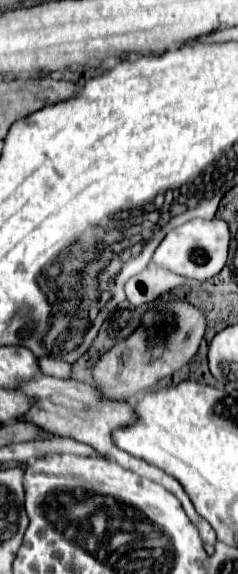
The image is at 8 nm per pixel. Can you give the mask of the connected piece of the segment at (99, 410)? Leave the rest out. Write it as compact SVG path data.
M49 375L35 377L33 381L21 385L21 391L39 399L31 407L31 411L25 415L27 421L33 421L35 425L41 425L43 429L47 429L53 435L63 435L63 437L71 437L71 439L77 439L81 443L87 443L93 449L97 449L103 457L115 461L117 465L127 467L127 469L135 471L137 475L143 475L147 479L163 485L167 491L171 491L175 497L179 497L185 513L189 515L189 519L197 527L203 543L215 545L217 535L215 535L213 527L203 517L197 515L191 499L187 497L185 489L181 487L181 483L175 477L165 475L161 469L157 469L157 467L153 467L153 465L149 465L149 463L145 463L141 459L135 459L133 455L129 455L129 453L121 451L119 447L115 447L115 443L111 439L111 433L125 427L125 425L133 425L133 421L137 421L137 413L133 413L131 403L127 403L127 401L105 401L105 397L101 397L101 393L97 393L97 389L93 385L89 385L89 383L81 383L81 381L73 381L73 379L57 379L57 377L49 377Z

